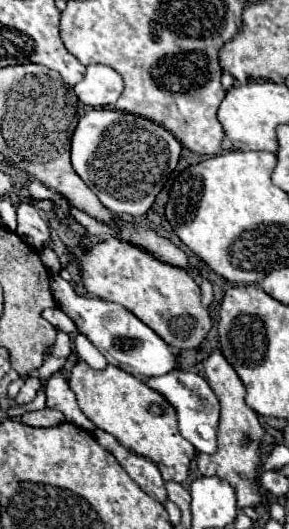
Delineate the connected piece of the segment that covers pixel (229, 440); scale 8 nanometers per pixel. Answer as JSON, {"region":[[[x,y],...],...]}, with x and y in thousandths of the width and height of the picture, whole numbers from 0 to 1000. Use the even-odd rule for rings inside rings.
{"region":[[[751,656],[709,682],[709,709],[716,720],[751,747],[765,762],[765,792],[758,792],[758,815],[751,815],[751,853],[737,860],[682,860],[682,883],[696,898],[744,898],[779,909],[792,909],[820,932],[820,955],[827,958],[882,958],[903,951],[896,936],[896,913],[889,913],[889,890],[903,887],[903,856],[896,856],[896,834],[910,826],[910,811],[896,803],[889,781],[848,762],[848,728],[834,724],[827,709],[806,701],[799,686],[765,671],[765,660]],[[841,822],[869,822],[869,837],[855,845],[834,841]]]}

